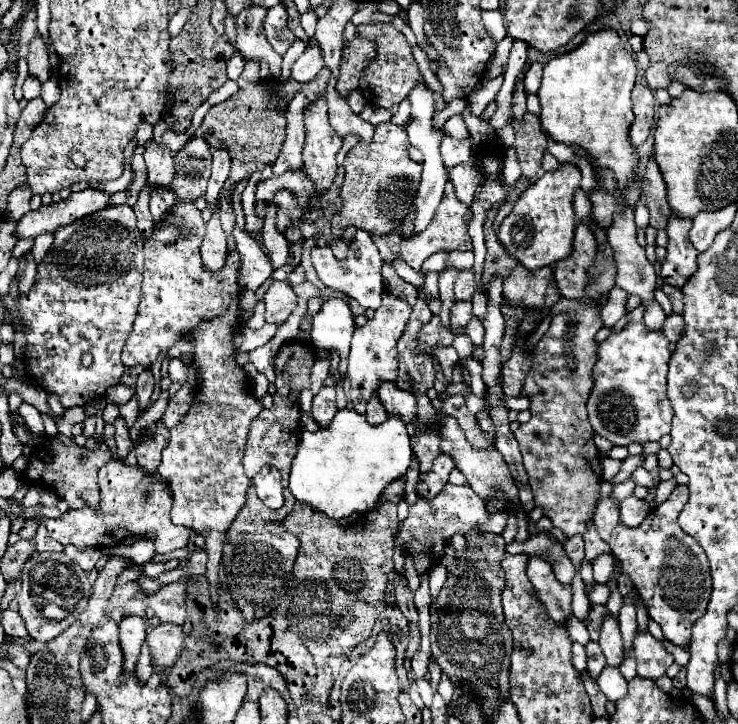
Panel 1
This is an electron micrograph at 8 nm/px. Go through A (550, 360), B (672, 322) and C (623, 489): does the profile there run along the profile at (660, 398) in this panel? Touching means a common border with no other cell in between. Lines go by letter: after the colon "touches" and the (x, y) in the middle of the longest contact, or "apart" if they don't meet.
A: touches (590, 390)
B: touches (664, 336)
C: apart

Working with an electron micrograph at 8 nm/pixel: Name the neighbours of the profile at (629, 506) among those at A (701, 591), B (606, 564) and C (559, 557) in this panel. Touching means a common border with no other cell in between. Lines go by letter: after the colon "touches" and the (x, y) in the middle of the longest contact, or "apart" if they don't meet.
A: touches (633, 526)
B: apart
C: apart

